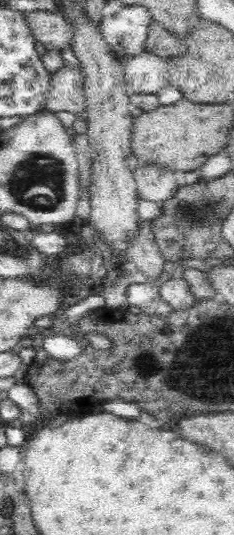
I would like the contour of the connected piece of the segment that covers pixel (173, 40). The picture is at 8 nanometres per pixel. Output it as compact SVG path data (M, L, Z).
M152 20L145 41L145 50L153 52L164 59L183 57L187 53L186 40L166 30L159 22Z

